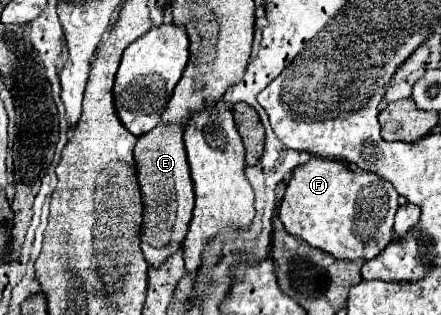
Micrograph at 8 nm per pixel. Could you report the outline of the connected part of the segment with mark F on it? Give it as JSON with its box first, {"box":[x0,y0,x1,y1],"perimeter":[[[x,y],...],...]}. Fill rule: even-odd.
{"box":[278,158,398,260],"perimeter":[[[312,158],[294,168],[278,210],[284,228],[310,246],[336,258],[372,260],[392,242],[398,206],[398,192],[384,178],[364,170],[350,170],[340,160]]]}

